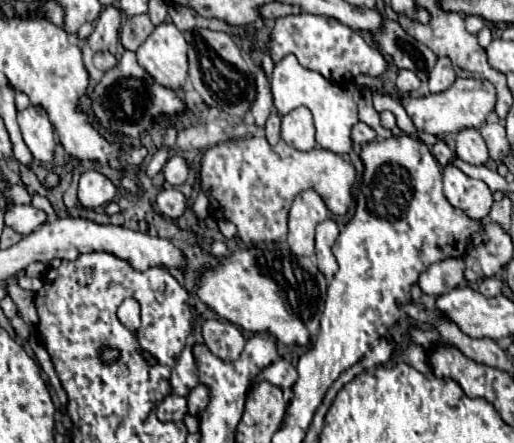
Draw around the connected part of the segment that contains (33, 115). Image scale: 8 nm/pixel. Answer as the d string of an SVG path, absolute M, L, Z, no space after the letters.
M30 105L18 111L18 125L34 159L52 161L56 143L54 143L54 127L48 119L48 113L42 107Z

